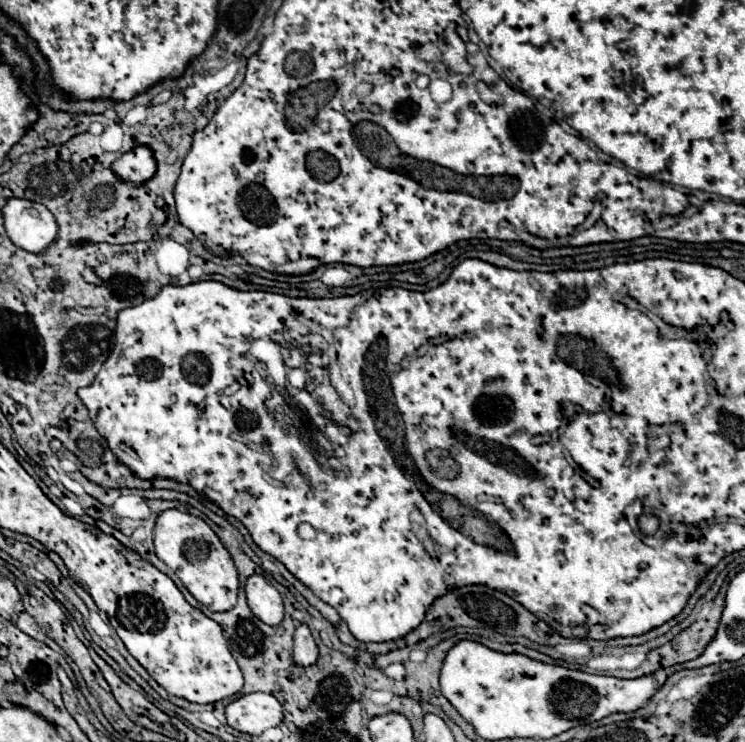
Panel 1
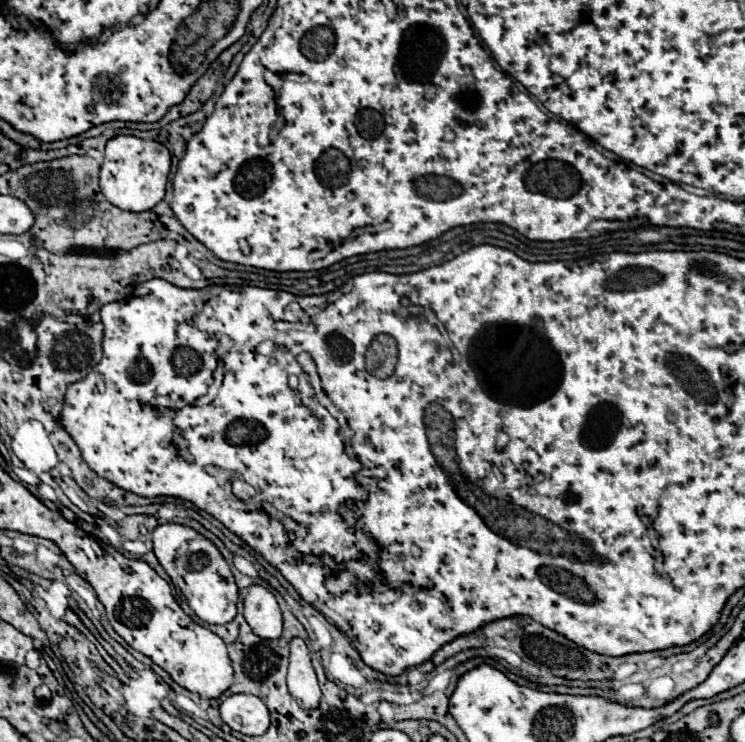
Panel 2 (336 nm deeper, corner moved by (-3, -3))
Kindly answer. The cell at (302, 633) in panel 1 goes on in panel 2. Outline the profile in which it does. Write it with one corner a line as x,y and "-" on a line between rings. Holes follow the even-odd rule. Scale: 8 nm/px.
292,638
290,642
288,690
294,698
304,702
304,708
314,708
320,702
320,686
310,662
308,646
302,638

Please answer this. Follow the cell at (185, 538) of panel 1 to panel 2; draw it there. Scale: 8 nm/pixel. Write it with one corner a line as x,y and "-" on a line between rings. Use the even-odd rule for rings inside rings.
162,524
152,534
154,554
174,586
182,590
188,600
188,606
196,612
196,616
208,624
226,624
236,616
238,602
238,586
230,572
228,562
220,554
220,550
194,528
182,524

